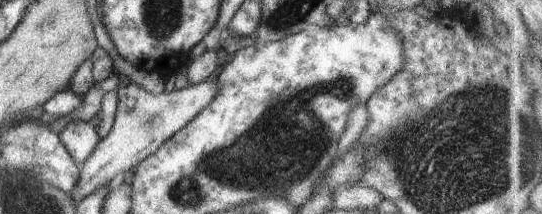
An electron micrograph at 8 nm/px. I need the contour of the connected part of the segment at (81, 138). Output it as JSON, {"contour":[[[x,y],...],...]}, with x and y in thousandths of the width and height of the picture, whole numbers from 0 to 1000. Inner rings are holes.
{"contour":[[[140,556],[120,589],[109,640],[131,734],[148,771],[172,715],[185,654],[172,579]]]}

